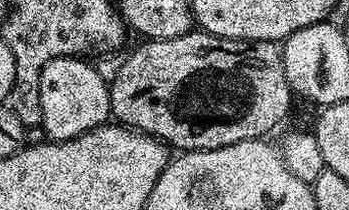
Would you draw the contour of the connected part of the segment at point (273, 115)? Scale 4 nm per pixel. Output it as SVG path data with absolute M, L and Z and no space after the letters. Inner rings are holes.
M194 28L171 40L145 40L140 44L111 78L111 114L120 125L150 134L174 151L214 150L264 139L268 130L275 129L288 116L289 105L295 101L283 64L282 47L276 42L242 42L239 38L220 38Z

